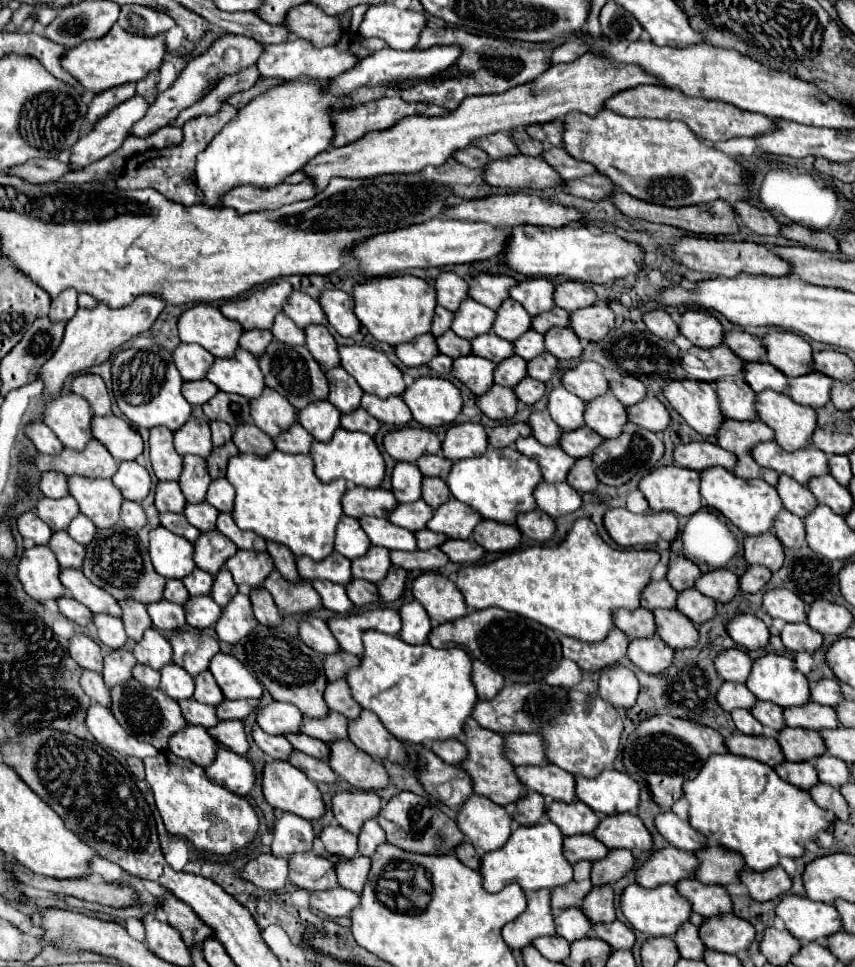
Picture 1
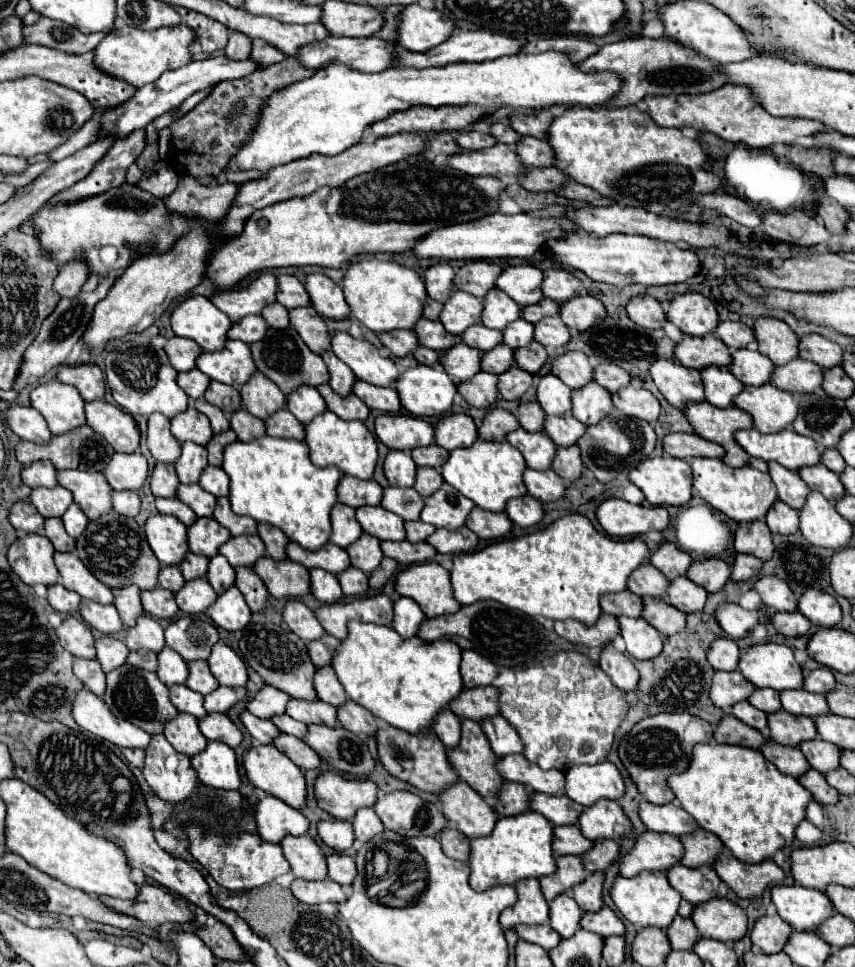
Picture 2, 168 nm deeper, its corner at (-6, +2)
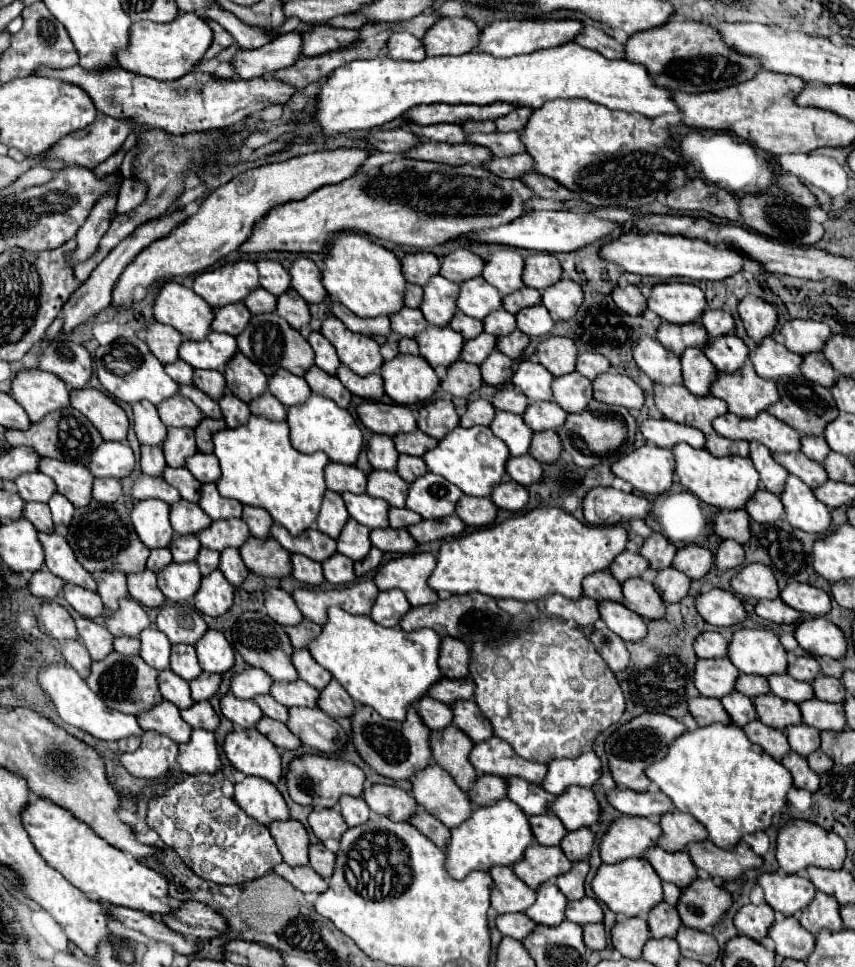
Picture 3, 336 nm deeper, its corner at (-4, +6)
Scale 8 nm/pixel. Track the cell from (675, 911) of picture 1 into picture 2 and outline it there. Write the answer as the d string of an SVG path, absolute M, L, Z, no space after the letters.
M650 871L650 873L640 873L638 877L618 877L612 885L610 891L612 901L620 909L620 913L636 927L658 927L658 929L668 929L674 917L678 915L680 907L680 893L670 887L666 873L662 871Z

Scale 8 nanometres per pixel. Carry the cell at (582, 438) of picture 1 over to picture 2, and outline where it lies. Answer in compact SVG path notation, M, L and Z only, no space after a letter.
M546 417L546 435L558 445L558 447L572 447L578 443L578 439L586 433L586 425L580 423L576 417Z

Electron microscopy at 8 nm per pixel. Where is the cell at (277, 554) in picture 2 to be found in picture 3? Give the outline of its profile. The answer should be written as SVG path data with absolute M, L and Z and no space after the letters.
M244 505L242 509L242 521L248 525L250 533L256 537L268 537L268 527L274 523L264 509L256 509L252 505Z

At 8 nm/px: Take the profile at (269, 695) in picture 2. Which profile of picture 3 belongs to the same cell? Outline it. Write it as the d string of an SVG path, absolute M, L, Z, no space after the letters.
M246 667L242 673L234 673L230 691L240 699L254 699L256 695L270 693L272 677L258 667Z

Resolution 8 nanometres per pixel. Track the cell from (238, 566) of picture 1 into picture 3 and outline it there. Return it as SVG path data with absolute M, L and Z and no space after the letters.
M224 519L224 521L212 521L208 529L202 529L198 533L198 539L202 547L222 551L226 547L240 547L250 537L248 525L242 519Z

